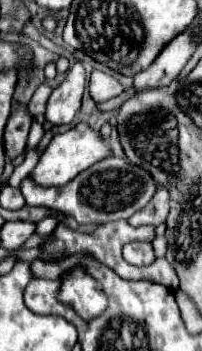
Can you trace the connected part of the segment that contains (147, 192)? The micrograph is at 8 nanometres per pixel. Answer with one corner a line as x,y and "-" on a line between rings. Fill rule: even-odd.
105,157
103,161
95,163
93,167
79,173
69,185
65,187
39,187
31,179
21,181
21,193
27,205
49,207
61,213
73,215
77,223
109,223
119,219
129,219
133,213
143,209
157,191
157,181
139,165
131,165
127,159
121,157

